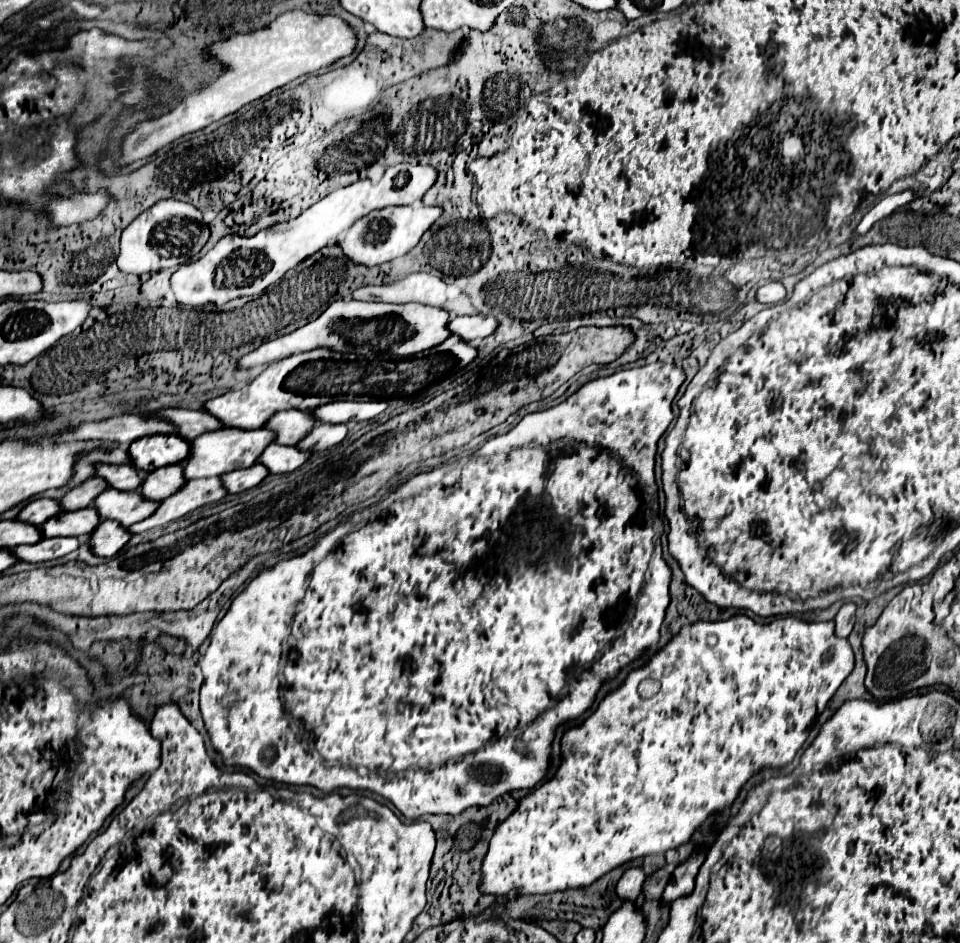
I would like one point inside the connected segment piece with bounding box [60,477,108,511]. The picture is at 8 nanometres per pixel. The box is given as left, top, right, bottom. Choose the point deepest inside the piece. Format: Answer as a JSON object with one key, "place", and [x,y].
{"place":[82,495]}

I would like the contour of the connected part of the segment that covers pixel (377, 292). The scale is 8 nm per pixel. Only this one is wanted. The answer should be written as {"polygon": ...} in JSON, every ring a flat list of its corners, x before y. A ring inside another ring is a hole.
{"polygon":[[414,273,400,281,386,283,386,285,368,285,360,287,352,293,354,299,362,301,384,301,384,303,424,303,444,307,446,297,446,283,434,275]]}

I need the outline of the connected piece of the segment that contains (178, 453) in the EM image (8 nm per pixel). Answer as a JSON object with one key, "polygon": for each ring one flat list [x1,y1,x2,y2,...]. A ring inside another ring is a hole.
{"polygon":[[152,435,130,445,130,461,140,471,154,471,164,465,180,463,190,453,190,443,178,435]]}

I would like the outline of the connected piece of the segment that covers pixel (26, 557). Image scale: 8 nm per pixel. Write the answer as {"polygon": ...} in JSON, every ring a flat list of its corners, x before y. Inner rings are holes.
{"polygon":[[54,537,54,539,40,539,34,545,20,545,12,549,10,553,16,555,18,561,44,563,44,561,52,561,72,553,74,549,78,549,78,545,80,543,76,537]]}

